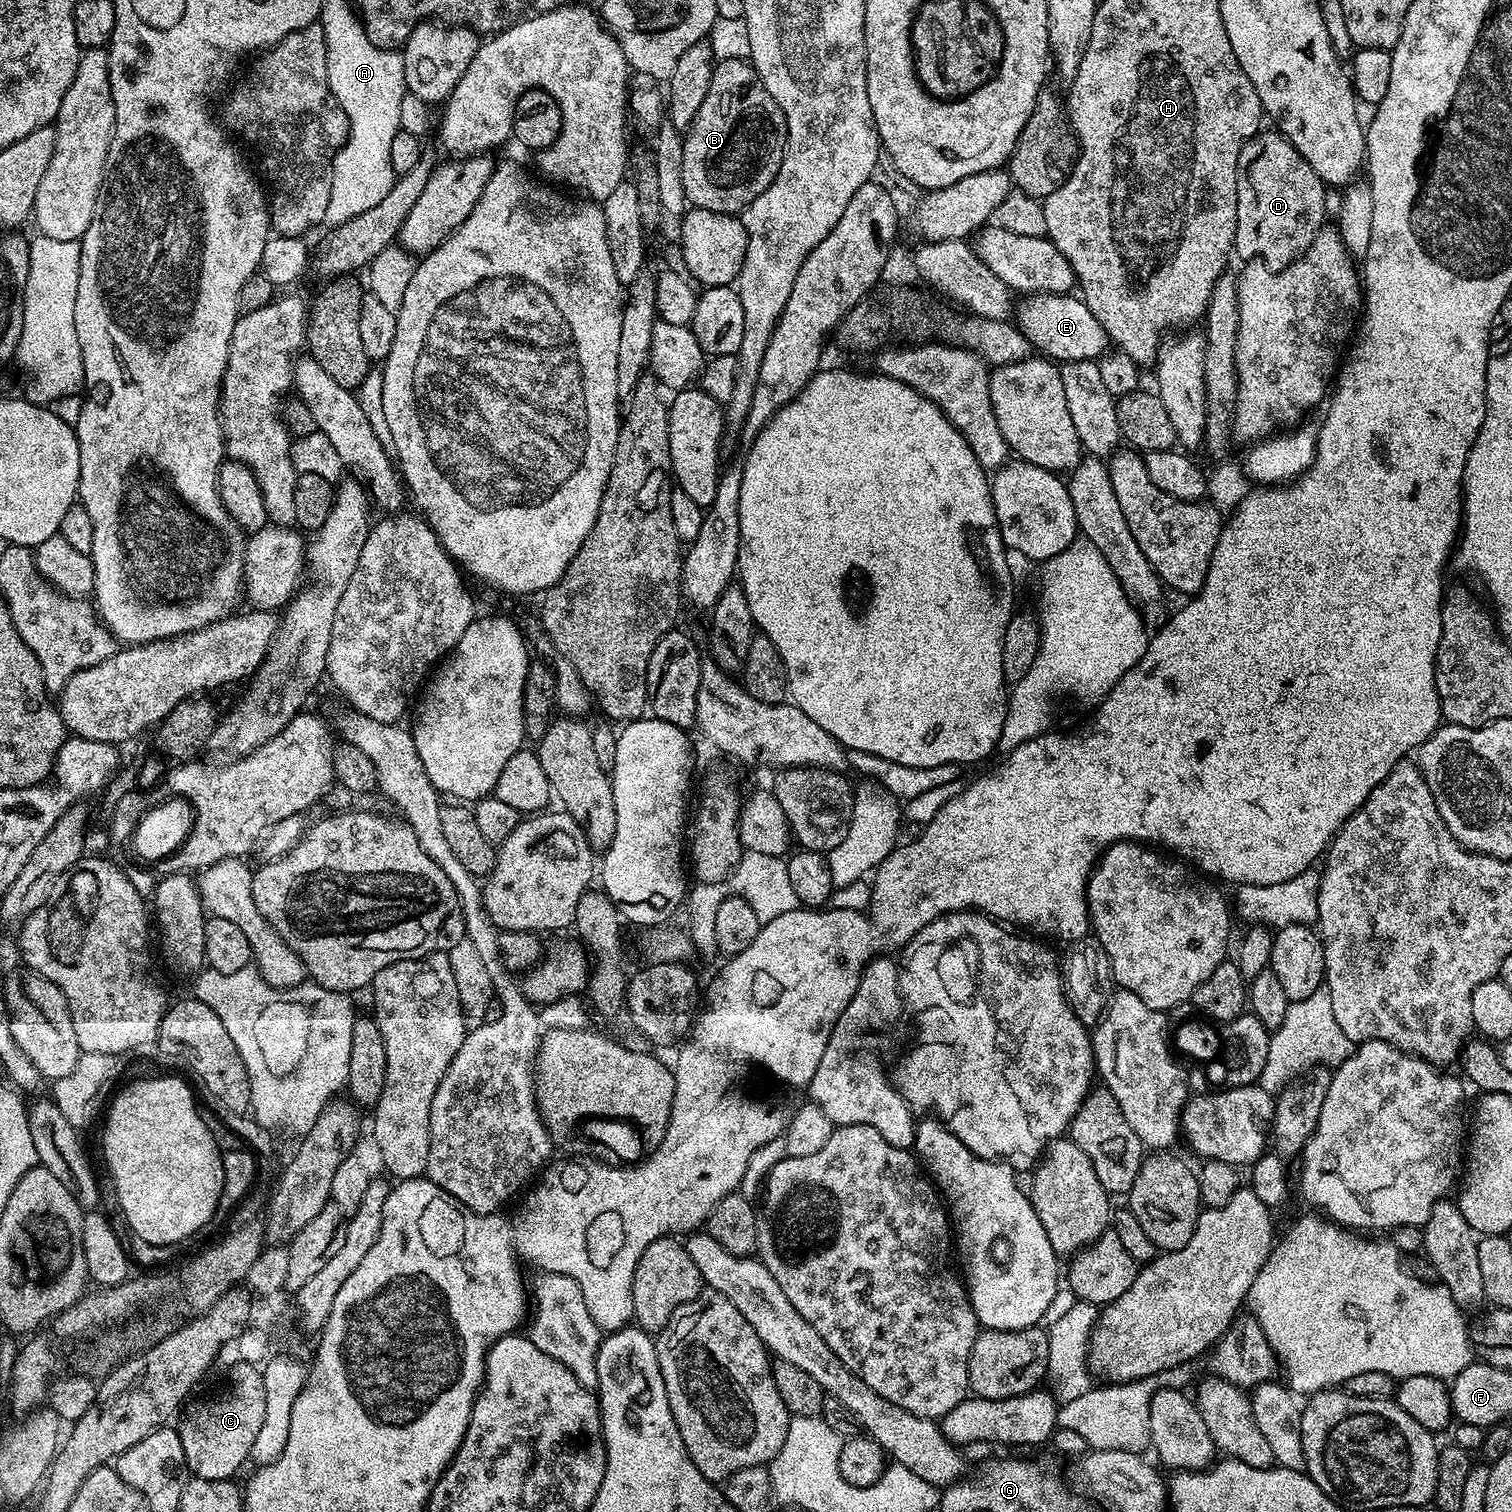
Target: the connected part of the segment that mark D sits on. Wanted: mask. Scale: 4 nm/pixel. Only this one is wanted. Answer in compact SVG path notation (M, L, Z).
M1261 130L1256 137L1248 140L1240 147L1238 154L1238 214L1236 215L1235 255L1241 256L1241 261L1262 260L1270 268L1277 270L1291 264L1321 228L1324 220L1324 191L1326 185L1314 174L1310 162L1294 150L1292 143L1275 130Z

